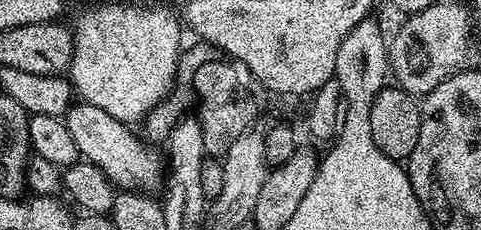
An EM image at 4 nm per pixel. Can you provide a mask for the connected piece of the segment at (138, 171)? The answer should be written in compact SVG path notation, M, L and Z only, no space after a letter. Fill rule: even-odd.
M83 101L73 102L66 122L81 156L87 162L98 165L110 183L125 191L156 193L161 190L166 179L165 160L161 152L160 155L156 152L159 150L153 144L145 141L137 132L136 136L129 124L110 117L110 113L98 109L98 105Z

